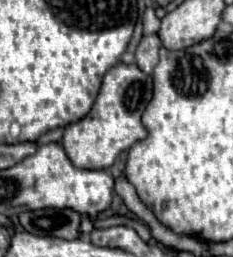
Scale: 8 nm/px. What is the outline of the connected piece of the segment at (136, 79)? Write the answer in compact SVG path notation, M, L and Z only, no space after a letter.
M118 63L114 65L102 81L100 93L92 111L80 119L64 127L62 147L70 161L82 169L108 169L116 157L130 149L136 141L146 137L146 127L142 125L142 113L152 97L152 75L146 75L138 65Z

